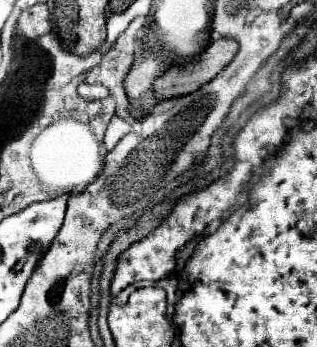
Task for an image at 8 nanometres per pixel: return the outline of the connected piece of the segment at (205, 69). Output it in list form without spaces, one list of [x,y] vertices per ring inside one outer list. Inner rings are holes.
[[[230,38],[214,40],[206,48],[202,58],[194,62],[194,66],[186,66],[186,70],[182,70],[182,66],[172,66],[166,74],[162,74],[154,82],[156,96],[160,100],[168,100],[168,98],[196,92],[200,86],[216,78],[232,62],[236,52],[238,52],[236,40],[230,40]]]

